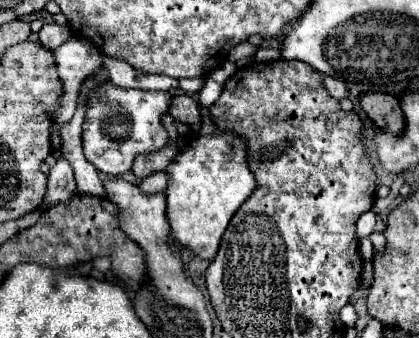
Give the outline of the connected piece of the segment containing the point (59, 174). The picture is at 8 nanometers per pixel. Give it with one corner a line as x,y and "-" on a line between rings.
60,154
58,160
56,160
56,164
50,168
48,188
46,188
46,196
42,200
42,206
44,208
50,208
52,204
70,200
74,194
76,194
76,182
74,182
72,166

